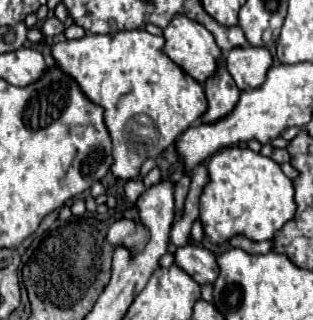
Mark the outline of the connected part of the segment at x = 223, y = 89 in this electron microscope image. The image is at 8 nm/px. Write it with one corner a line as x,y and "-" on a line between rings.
224,60
218,66
218,74
212,80
206,82
204,92
206,92
206,98
208,98
208,110
200,118
202,124
212,124
212,122
226,118
234,110
234,106
238,104
240,90
236,88
234,80
226,72

